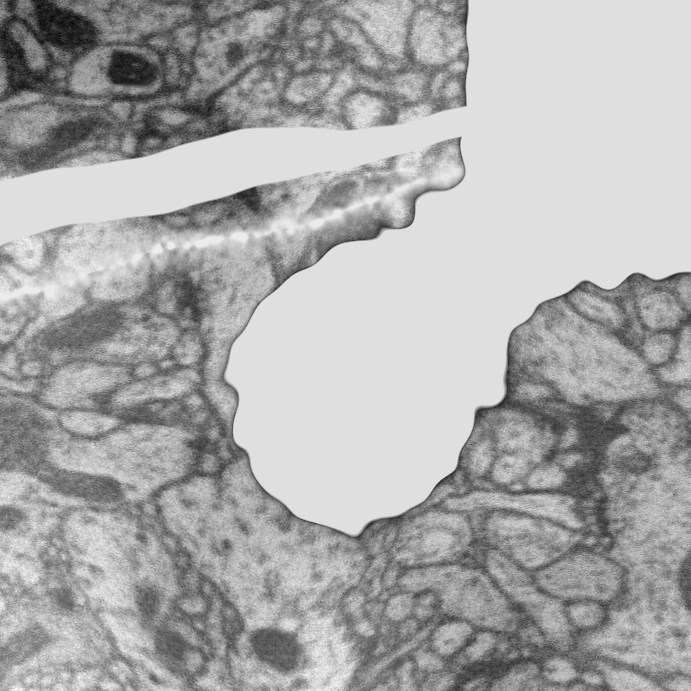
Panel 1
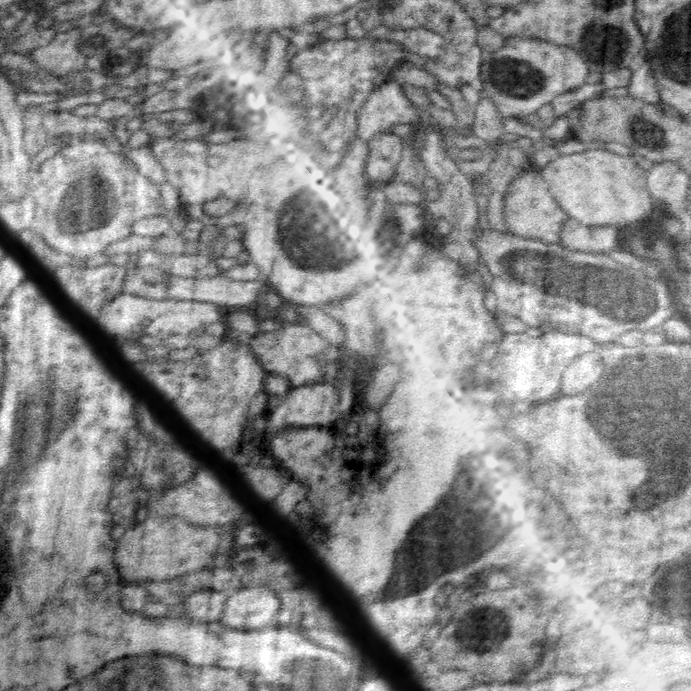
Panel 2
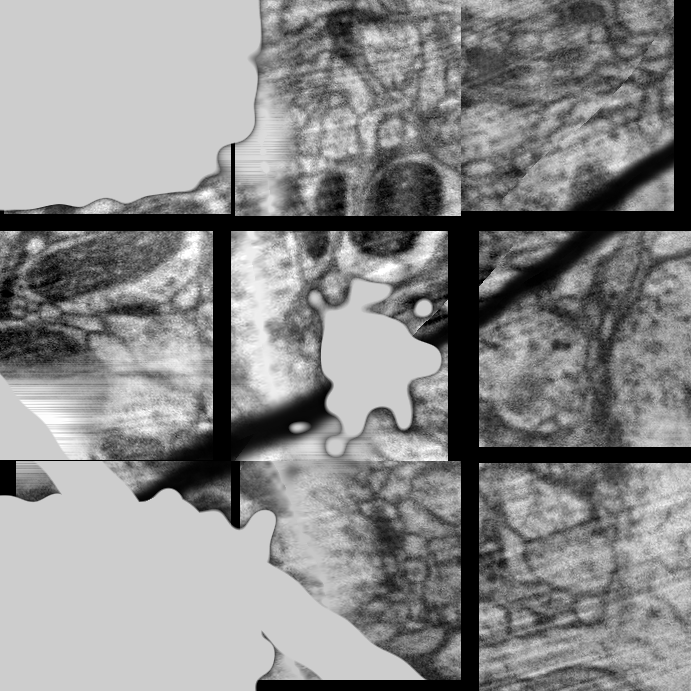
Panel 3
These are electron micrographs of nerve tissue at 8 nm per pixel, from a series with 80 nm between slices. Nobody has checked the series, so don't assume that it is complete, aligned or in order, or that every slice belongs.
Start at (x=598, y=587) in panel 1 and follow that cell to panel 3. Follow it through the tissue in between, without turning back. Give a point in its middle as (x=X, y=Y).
(x=578, y=562)

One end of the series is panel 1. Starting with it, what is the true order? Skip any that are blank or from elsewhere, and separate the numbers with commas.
1, 3, 2

